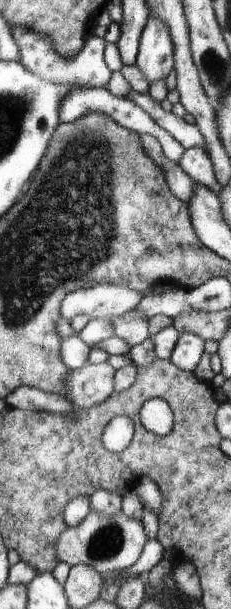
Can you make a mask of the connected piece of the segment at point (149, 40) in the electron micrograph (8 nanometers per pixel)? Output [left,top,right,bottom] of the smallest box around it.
[135,16,173,84]

